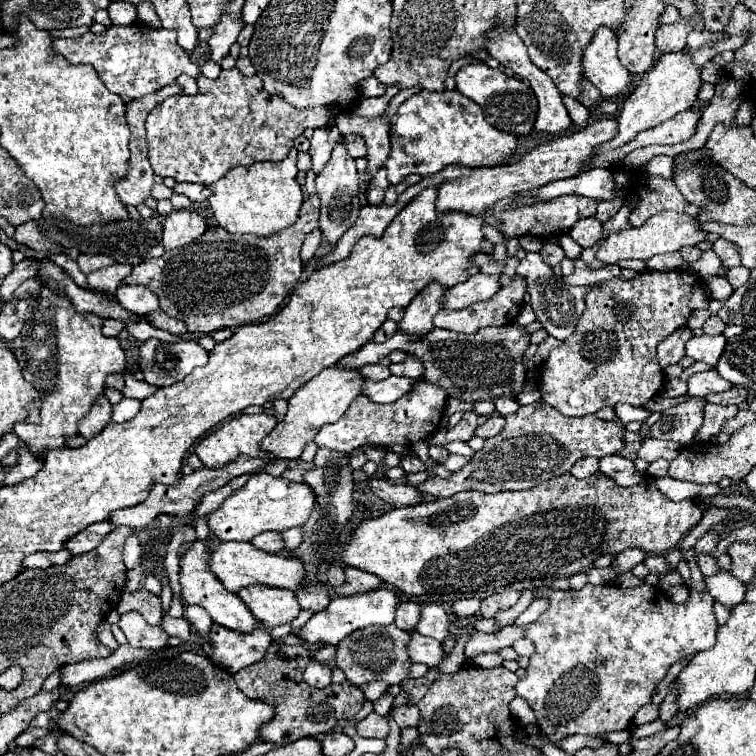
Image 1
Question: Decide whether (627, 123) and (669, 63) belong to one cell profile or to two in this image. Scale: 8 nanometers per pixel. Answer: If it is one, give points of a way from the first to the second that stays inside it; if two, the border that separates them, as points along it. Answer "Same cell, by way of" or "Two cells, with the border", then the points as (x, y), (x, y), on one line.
Same cell, by way of (650, 93)

